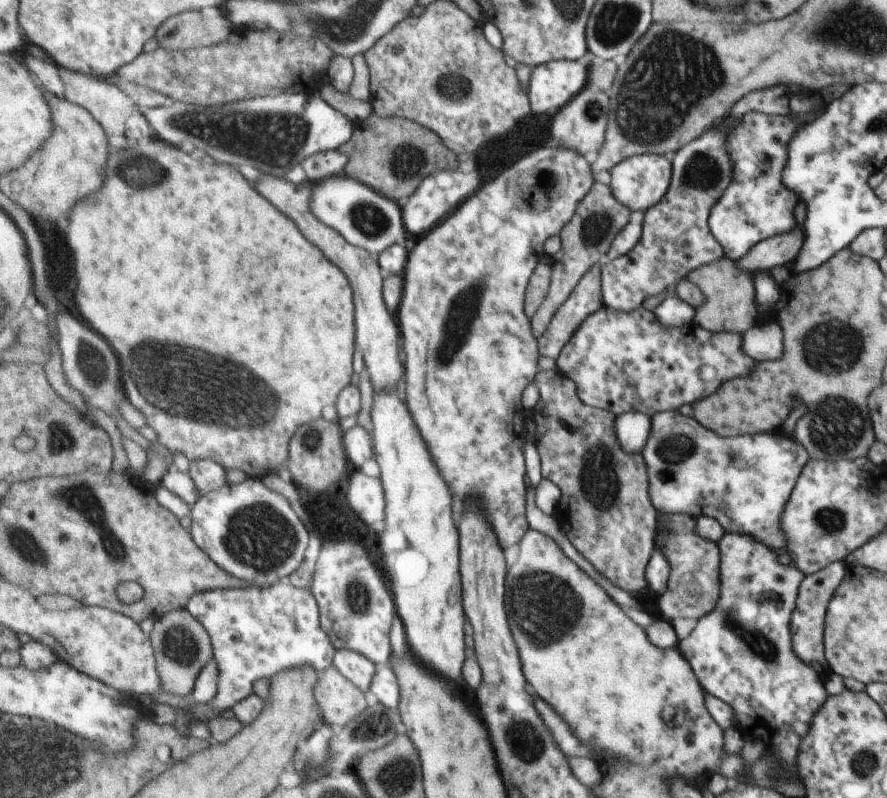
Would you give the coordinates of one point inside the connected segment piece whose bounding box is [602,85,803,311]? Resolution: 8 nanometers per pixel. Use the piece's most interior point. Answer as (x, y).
(676, 238)

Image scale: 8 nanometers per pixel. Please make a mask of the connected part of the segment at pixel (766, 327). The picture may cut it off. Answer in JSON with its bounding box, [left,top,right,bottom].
[742,320,781,360]

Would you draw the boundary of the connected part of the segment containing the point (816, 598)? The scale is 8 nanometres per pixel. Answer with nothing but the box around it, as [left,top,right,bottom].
[789,561,846,684]

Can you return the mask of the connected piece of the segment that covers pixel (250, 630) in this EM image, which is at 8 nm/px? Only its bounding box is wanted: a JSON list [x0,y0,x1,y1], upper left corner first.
[152,580,336,735]

